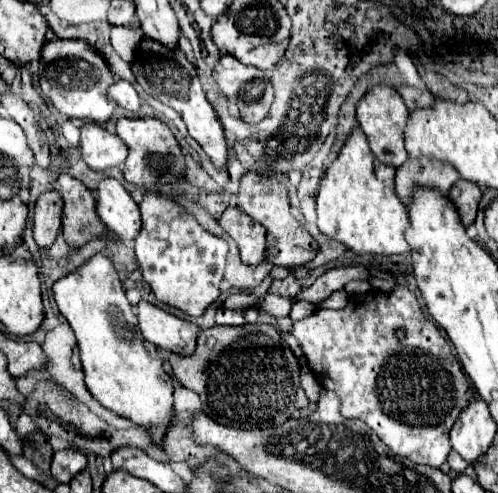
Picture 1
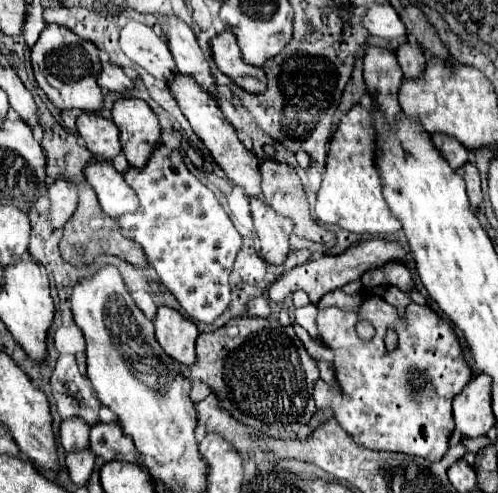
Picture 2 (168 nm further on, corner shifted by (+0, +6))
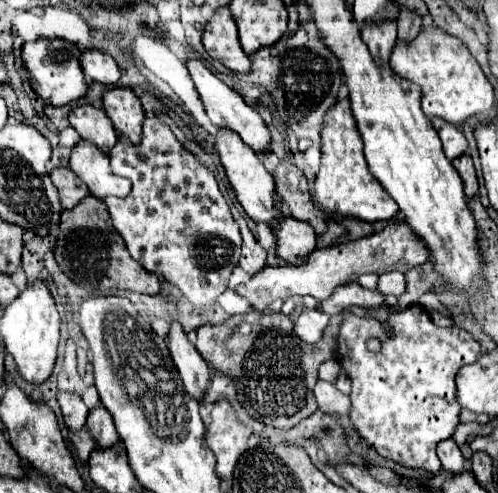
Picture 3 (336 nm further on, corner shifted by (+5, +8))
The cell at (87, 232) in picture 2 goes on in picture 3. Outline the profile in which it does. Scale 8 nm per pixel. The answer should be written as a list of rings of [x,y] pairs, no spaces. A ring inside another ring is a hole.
[[[86,196],[78,206],[62,212],[54,256],[60,270],[70,280],[98,296],[110,294],[112,290],[130,290],[150,296],[160,292],[158,276],[146,272],[136,260],[132,260],[122,236],[118,236],[118,230],[110,224],[110,214],[106,212],[104,202],[96,196]]]

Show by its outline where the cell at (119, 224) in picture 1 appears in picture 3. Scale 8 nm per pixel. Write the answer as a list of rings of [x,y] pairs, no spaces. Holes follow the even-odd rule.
[[[80,140],[70,154],[70,168],[74,174],[80,176],[80,180],[86,182],[90,194],[98,196],[100,200],[106,198],[108,194],[124,198],[132,184],[130,180],[116,176],[110,168],[108,154],[100,152],[94,144],[88,140]]]

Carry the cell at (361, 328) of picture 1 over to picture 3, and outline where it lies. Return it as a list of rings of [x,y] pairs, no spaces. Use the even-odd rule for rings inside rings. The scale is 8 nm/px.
[[[420,304],[388,316],[386,324],[392,328],[390,334],[372,316],[358,318],[348,314],[340,326],[336,362],[352,378],[352,424],[380,456],[410,468],[438,472],[440,460],[436,456],[436,444],[450,438],[460,424],[462,408],[454,400],[454,378],[462,366],[478,360],[480,344],[470,332],[458,326],[436,326]],[[370,336],[382,342],[378,354],[366,348]]]

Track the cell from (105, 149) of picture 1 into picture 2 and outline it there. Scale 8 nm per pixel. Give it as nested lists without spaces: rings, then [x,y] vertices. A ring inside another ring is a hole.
[[[83,112],[77,118],[77,130],[95,158],[113,160],[121,152],[119,130],[113,120],[107,120],[95,112]]]

